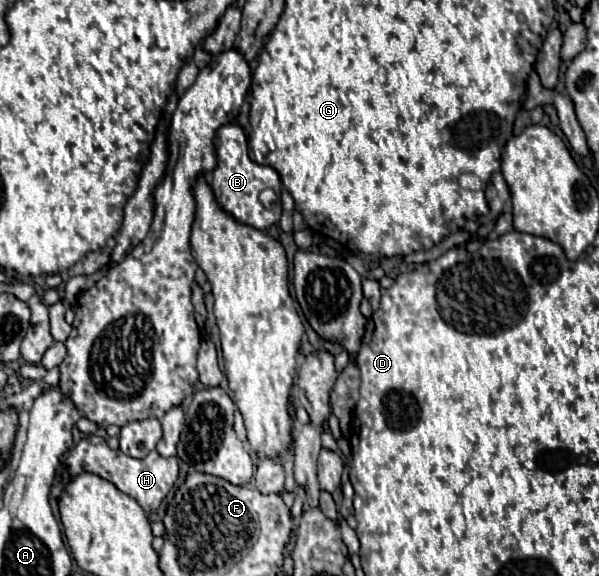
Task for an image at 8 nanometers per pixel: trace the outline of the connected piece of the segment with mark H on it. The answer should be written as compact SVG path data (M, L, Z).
M86 436L86 438L82 438L76 444L76 448L70 452L66 464L68 464L70 476L76 476L80 472L92 472L92 474L102 476L104 480L110 480L118 490L122 490L124 494L132 496L144 508L144 512L158 510L158 506L164 500L164 496L176 484L178 472L180 472L178 470L180 460L176 456L162 458L154 450L144 460L130 458L124 452L120 452L120 450L110 450L110 446L106 444L106 440L100 438L100 436Z

